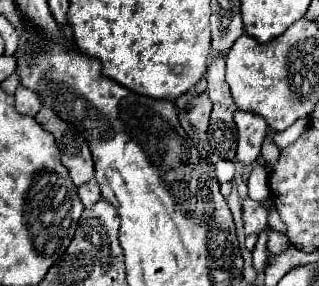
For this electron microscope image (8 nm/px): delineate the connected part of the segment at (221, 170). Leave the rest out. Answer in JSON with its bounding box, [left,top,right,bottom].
[214,159,235,183]

